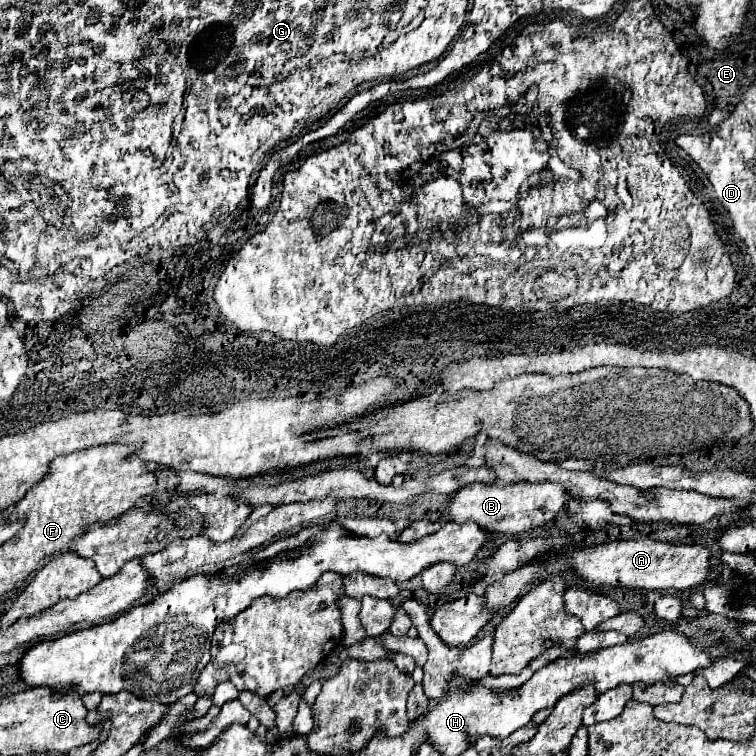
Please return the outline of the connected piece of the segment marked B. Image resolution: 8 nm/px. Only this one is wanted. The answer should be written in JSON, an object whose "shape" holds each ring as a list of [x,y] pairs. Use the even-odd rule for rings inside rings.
{"shape":[[[481,482],[467,484],[455,492],[455,496],[447,502],[445,510],[441,510],[441,520],[451,520],[451,522],[475,522],[479,528],[485,530],[499,530],[507,534],[523,534],[525,530],[537,528],[545,522],[549,522],[563,502],[567,500],[567,494],[561,484],[555,482],[517,482],[517,484],[507,484],[507,486],[487,486]]]}

